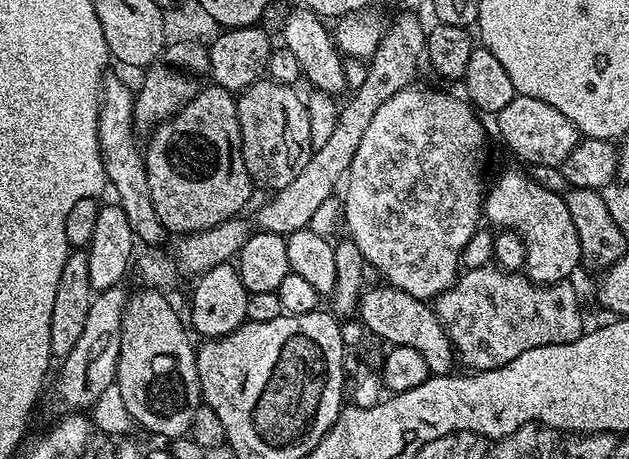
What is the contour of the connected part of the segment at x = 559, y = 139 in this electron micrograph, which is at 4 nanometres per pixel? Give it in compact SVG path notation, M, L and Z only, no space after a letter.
M517 94L508 105L502 106L500 112L495 113L494 120L496 120L496 128L500 131L505 146L518 159L525 160L528 166L554 166L559 168L562 162L566 162L570 150L574 150L574 146L580 143L582 139L580 133L570 122L570 118L566 118L566 114L562 114L562 110L554 110L554 106L550 106L550 102L542 102L538 98L530 98L529 96Z

